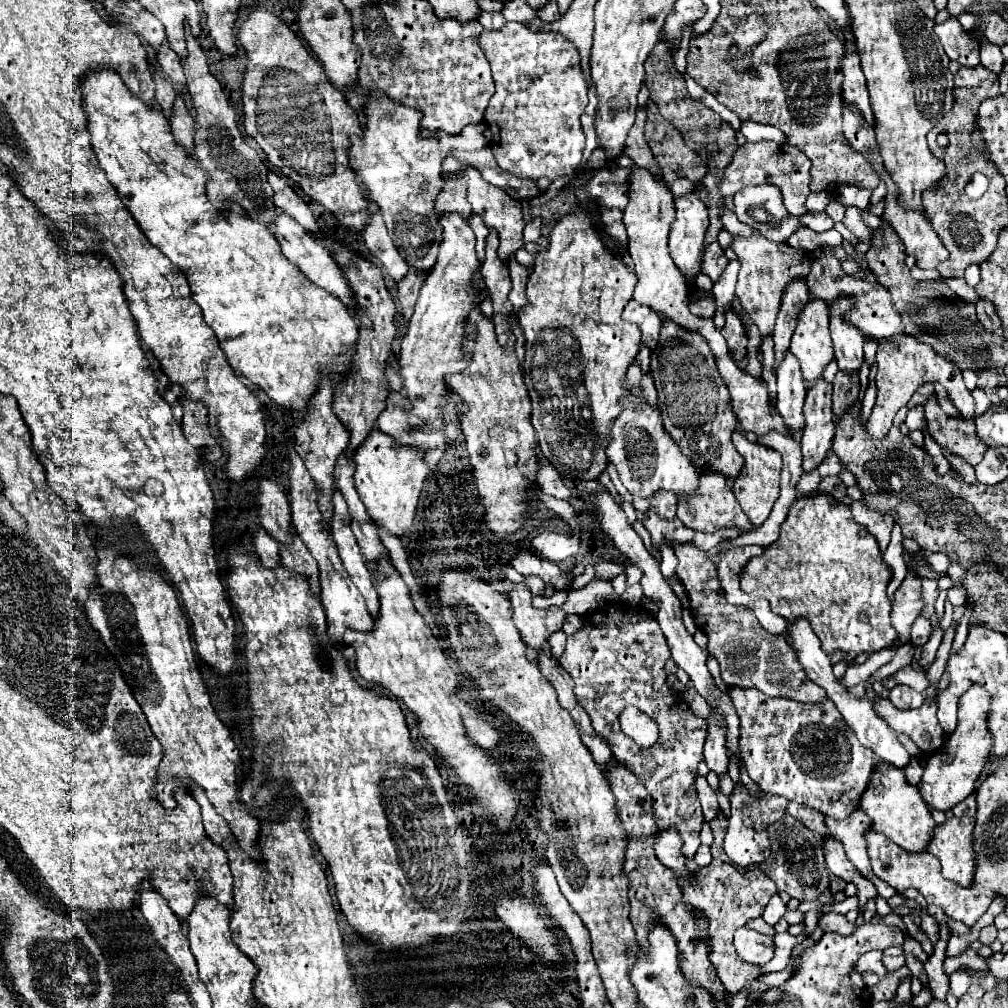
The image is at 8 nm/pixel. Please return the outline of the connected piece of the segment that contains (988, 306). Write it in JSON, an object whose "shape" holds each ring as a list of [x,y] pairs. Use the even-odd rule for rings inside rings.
{"shape":[[[987,300],[977,304],[977,318],[979,318],[979,322],[983,324],[983,328],[987,332],[997,332],[1001,328],[999,314],[995,312],[995,306],[991,302],[987,302]]]}

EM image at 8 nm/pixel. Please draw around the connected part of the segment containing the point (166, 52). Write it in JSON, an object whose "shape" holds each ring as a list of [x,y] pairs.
{"shape":[[[163,42],[159,46],[157,62],[159,62],[161,70],[165,72],[165,76],[171,78],[171,82],[185,84],[185,76],[183,76],[183,68],[181,68],[181,58],[171,50],[171,46],[167,42]]]}

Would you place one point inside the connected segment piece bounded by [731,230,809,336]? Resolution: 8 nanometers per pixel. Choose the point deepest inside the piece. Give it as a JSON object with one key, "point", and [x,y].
{"point":[766,267]}

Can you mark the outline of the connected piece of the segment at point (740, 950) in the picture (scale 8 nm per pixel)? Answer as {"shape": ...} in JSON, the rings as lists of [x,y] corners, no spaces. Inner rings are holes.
{"shape":[[[743,926],[735,932],[735,950],[744,961],[762,965],[773,958],[775,946],[769,936],[757,936],[755,930]]]}

